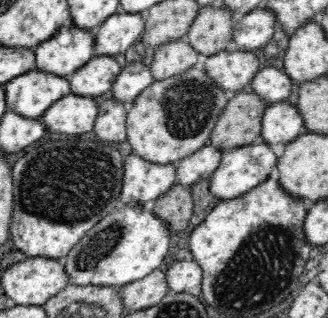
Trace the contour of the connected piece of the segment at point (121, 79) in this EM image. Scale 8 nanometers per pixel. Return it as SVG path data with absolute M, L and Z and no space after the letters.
M141 62L127 63L112 85L113 97L126 107L130 107L133 99L137 99L137 95L153 82L150 66L145 66Z

